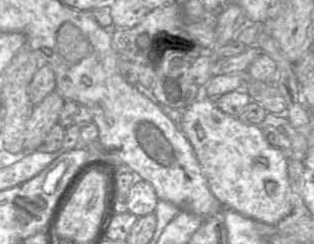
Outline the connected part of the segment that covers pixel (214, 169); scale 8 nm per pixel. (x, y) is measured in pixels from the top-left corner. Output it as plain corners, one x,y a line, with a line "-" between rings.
197,99
182,112
180,130
191,144
211,193
225,207
267,225
277,225
291,213
288,199
288,160
272,146
257,125
242,123
222,112
214,99

